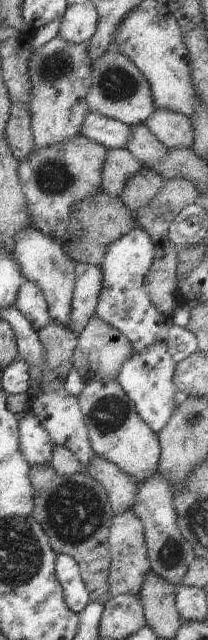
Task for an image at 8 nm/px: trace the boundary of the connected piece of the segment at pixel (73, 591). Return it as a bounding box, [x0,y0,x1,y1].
[55,555,91,614]

